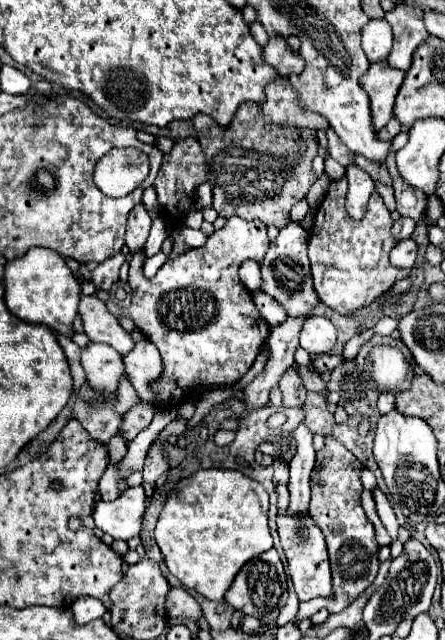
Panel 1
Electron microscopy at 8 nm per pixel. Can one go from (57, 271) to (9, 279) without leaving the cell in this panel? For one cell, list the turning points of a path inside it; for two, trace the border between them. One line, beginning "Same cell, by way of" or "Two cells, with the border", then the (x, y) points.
Same cell, by way of (32, 269)

